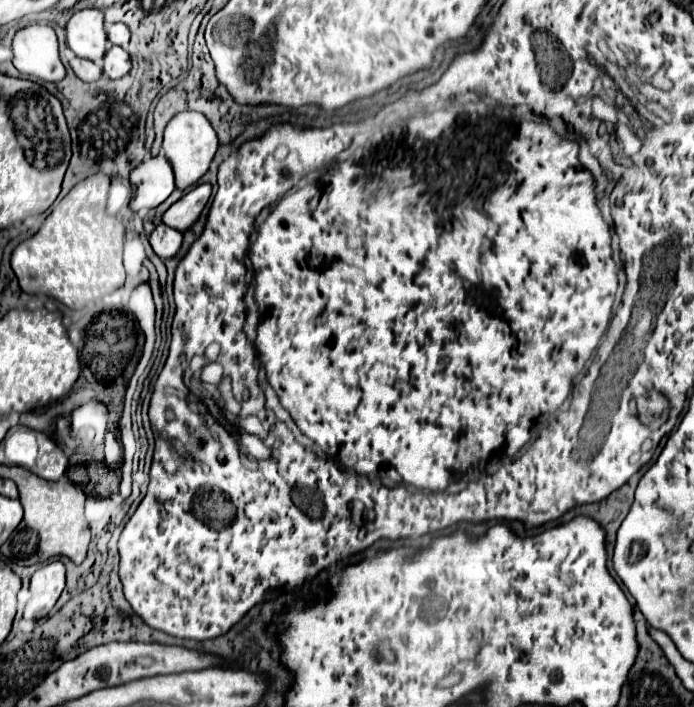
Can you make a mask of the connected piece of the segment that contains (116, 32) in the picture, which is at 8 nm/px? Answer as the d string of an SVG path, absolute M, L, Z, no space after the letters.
M116 23L116 25L108 27L108 41L110 41L110 45L128 47L128 41L130 41L128 27L124 23Z

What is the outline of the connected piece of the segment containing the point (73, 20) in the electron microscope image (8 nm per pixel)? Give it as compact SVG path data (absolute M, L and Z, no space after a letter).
M98 9L76 11L66 23L66 43L76 57L102 63L108 45L104 31L104 13Z

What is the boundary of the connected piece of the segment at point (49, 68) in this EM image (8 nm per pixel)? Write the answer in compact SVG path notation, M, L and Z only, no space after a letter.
M34 23L20 29L12 43L14 67L28 77L42 81L64 79L64 65L58 57L58 39L50 25Z

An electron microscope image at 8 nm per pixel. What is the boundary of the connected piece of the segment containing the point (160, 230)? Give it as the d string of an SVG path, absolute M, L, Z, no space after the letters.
M160 223L150 235L150 245L160 259L170 259L180 251L182 233L164 225L164 223Z

